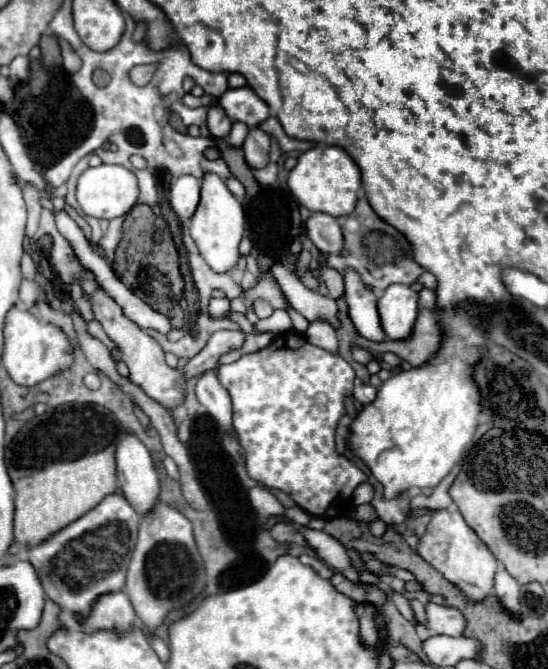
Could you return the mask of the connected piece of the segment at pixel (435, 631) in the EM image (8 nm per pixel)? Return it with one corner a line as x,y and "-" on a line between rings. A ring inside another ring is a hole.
428,603
426,613
428,613
428,625
420,625
420,623
416,625
420,639
428,639
432,635
450,635
450,637
464,635
466,617
462,617
458,609

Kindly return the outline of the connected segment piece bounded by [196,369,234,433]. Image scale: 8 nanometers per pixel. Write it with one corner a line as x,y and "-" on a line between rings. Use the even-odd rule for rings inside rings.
210,369
198,377
196,383
196,397
206,407
206,411
218,421
224,431
234,433
232,429
232,403
226,389
220,385
216,371

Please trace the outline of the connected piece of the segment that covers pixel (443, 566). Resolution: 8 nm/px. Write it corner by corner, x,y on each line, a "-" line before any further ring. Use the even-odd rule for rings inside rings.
440,509
432,513
424,535
418,541
418,555
434,565
450,583
454,583
468,599
480,601
492,593
492,577
500,567
498,559
478,539
478,535
466,525
460,511

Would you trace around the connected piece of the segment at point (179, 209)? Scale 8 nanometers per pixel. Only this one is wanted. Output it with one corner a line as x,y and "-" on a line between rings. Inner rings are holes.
190,175
174,179
170,189
170,205
180,221
188,221
200,201
200,181

